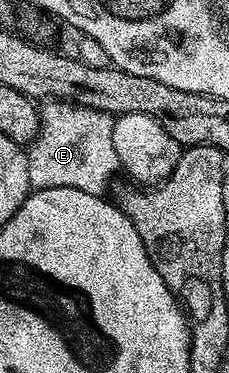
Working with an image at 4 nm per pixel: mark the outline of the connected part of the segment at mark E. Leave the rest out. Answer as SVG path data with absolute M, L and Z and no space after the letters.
M62 99L44 102L39 107L39 132L35 134L35 140L26 148L27 168L32 188L64 187L103 195L107 187L107 171L117 171L120 168L119 158L116 157L116 150L111 140L112 122L112 116L107 112L83 107L79 103L65 103Z

